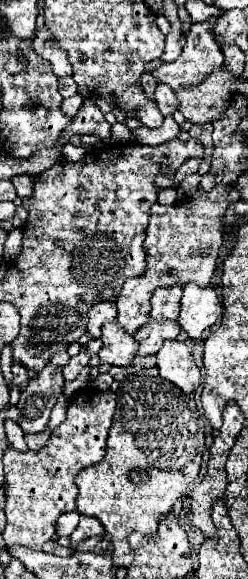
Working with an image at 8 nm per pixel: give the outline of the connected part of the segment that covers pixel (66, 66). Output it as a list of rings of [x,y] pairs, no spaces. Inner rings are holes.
[[[42,27],[38,33],[36,33],[36,37],[34,37],[34,51],[40,55],[40,57],[44,57],[44,59],[48,59],[50,63],[52,63],[52,67],[54,67],[54,73],[58,75],[58,77],[70,77],[72,75],[72,67],[70,67],[70,61],[68,61],[68,55],[64,53],[64,49],[58,45],[50,45],[50,43],[46,43],[48,39],[52,37],[52,33],[48,31],[48,27]]]

